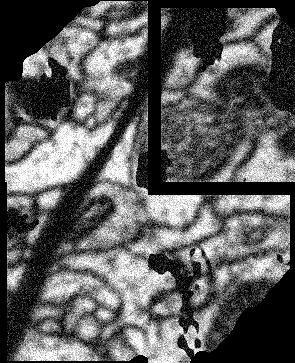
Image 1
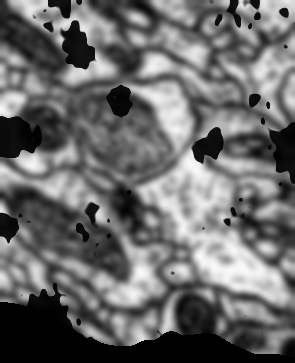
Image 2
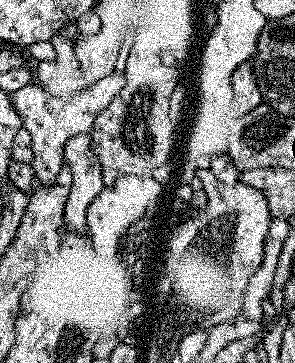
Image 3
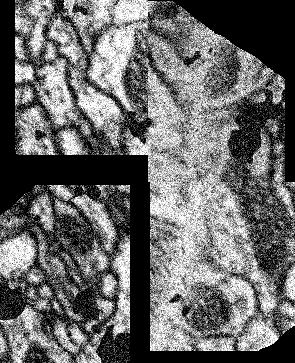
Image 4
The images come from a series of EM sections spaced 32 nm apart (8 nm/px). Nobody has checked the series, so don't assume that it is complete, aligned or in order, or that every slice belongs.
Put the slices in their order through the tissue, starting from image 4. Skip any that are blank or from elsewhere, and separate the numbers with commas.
4, 2, 1, 3

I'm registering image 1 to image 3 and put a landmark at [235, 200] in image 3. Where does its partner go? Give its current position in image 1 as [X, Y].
[109, 77]

